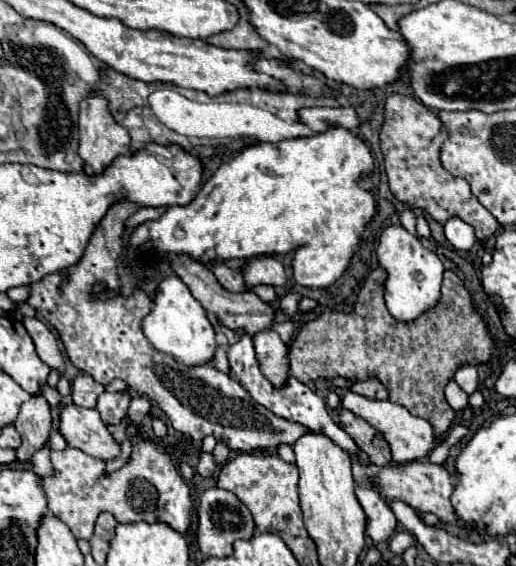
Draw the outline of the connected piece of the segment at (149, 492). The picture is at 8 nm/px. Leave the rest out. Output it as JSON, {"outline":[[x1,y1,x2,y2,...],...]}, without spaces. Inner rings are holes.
{"outline":[[134,437,132,443,134,443,134,451,132,451,130,461,122,469,118,469,110,475,104,475,104,461,87,456,78,449,66,447,64,451,50,451,50,459,52,459,52,465,56,469,56,475,42,479,46,497,48,497,48,509,60,521,64,521,70,527,70,531,74,533,76,539,88,541,94,533,94,523,96,523,98,515,104,513,104,511,112,513,118,523,140,523,140,521,156,523,156,521,160,521,160,523,170,525,178,533,188,531,188,527,190,527,190,507,192,507,190,489,182,481,174,459,158,443,150,443,144,437]]}

